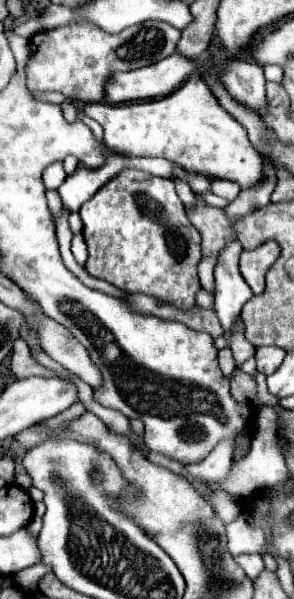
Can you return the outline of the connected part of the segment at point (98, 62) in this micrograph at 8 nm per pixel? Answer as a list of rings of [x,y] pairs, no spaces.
[[[74,22],[74,24],[64,24],[56,30],[48,32],[38,32],[30,38],[30,62],[26,66],[26,78],[28,78],[28,90],[56,90],[62,92],[68,98],[76,98],[84,104],[88,102],[100,102],[104,100],[104,86],[108,78],[116,72],[128,72],[136,68],[144,68],[150,64],[160,62],[162,58],[170,56],[176,50],[176,44],[180,40],[180,30],[172,28],[170,24],[164,22],[144,22],[132,28],[122,30],[120,34],[108,34],[100,30],[92,22]]]

